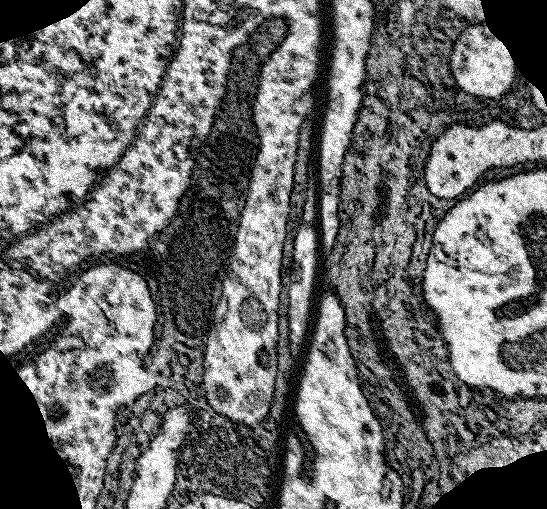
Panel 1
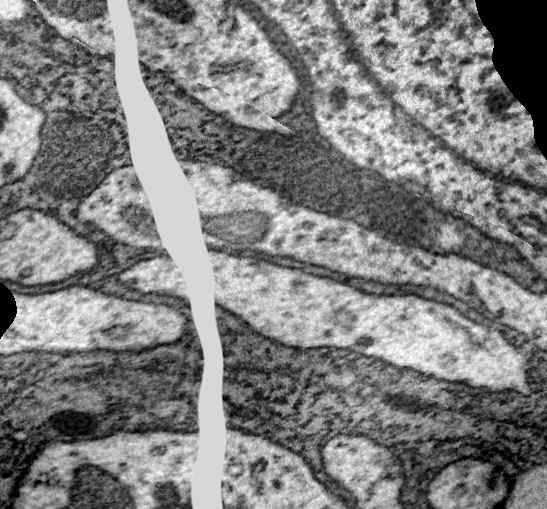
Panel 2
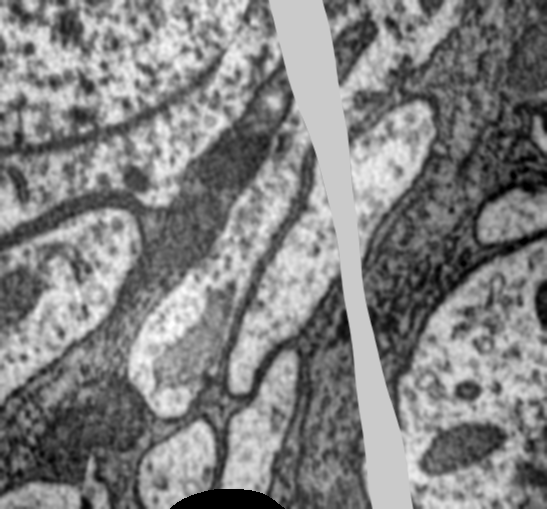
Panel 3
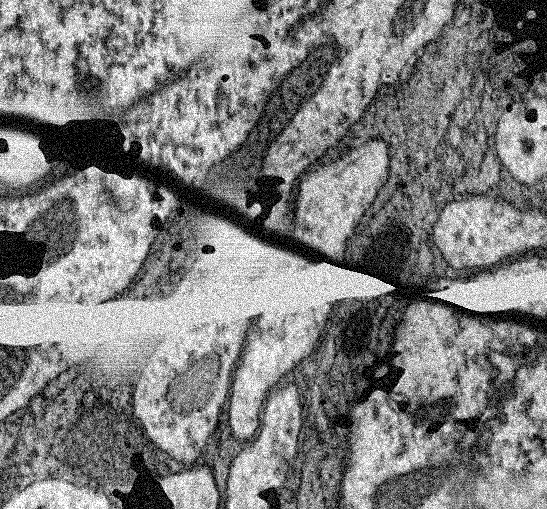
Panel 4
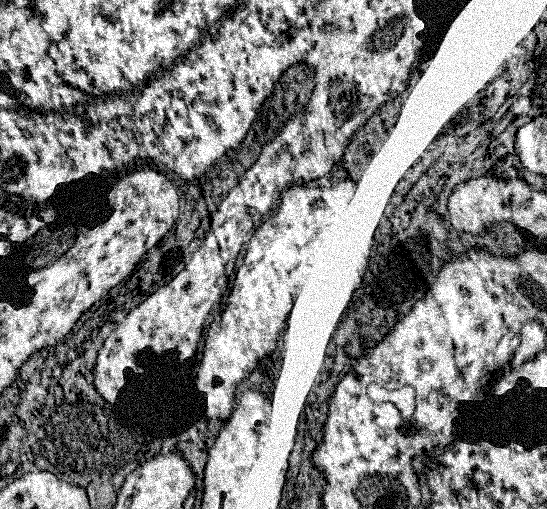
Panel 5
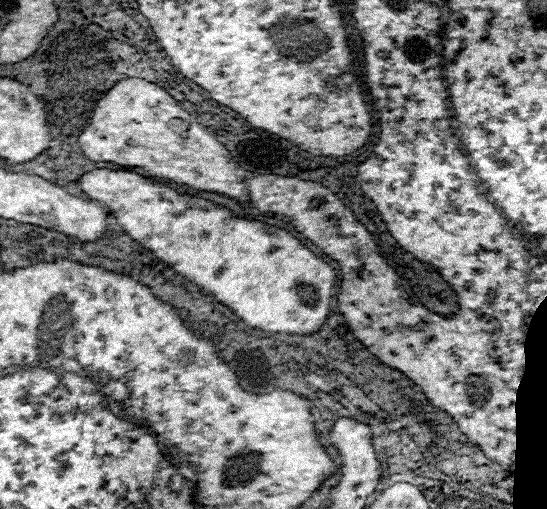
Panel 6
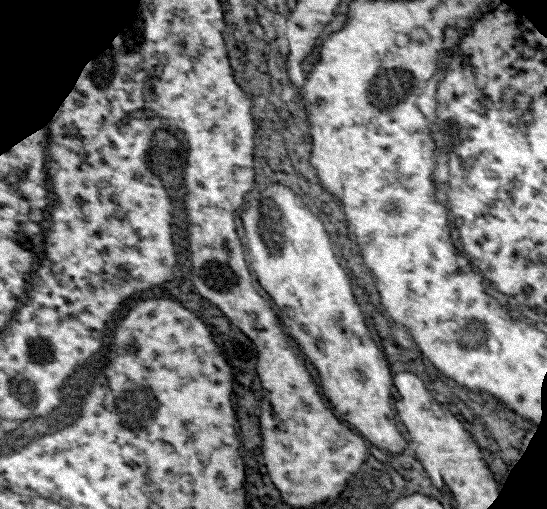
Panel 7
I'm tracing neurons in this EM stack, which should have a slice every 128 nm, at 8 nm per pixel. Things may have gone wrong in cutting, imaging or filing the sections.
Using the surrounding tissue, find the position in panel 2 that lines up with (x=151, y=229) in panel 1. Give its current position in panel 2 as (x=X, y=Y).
(x=321, y=119)

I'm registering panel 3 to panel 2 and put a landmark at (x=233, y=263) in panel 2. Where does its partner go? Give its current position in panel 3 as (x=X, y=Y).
(x=258, y=307)

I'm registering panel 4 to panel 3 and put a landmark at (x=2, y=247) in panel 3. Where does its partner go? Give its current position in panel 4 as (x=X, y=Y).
(x=28, y=199)

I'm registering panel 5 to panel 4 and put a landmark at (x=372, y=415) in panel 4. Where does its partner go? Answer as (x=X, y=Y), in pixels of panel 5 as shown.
(x=373, y=419)

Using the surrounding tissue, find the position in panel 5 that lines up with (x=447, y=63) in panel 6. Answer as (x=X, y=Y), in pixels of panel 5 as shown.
(x=65, y=91)

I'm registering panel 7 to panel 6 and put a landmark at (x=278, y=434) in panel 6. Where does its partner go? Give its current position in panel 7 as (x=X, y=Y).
(x=364, y=93)

